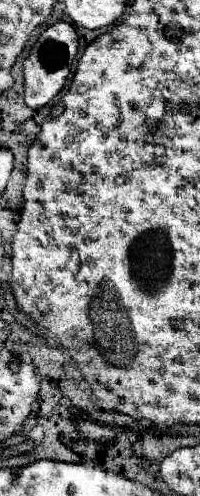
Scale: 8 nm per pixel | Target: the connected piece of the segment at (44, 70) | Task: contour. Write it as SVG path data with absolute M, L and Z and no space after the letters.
M59 21L51 27L47 27L47 31L33 45L31 55L25 59L25 67L23 67L24 100L27 106L31 109L41 109L65 87L65 81L71 73L75 57L77 57L75 27L65 23L65 21Z

